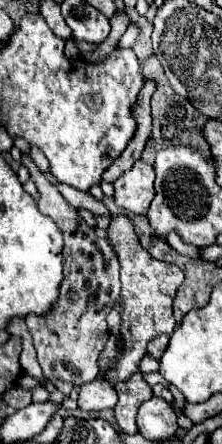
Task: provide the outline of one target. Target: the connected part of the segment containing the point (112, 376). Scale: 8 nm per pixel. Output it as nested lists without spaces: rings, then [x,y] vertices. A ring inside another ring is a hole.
[[[113,216],[111,226],[107,230],[109,242],[115,246],[119,264],[121,264],[121,300],[123,300],[123,322],[121,322],[121,338],[123,338],[123,352],[113,368],[109,368],[103,378],[111,384],[125,380],[133,372],[137,372],[137,364],[143,358],[147,344],[159,336],[167,334],[171,336],[175,330],[175,318],[173,318],[173,298],[177,288],[183,282],[183,272],[175,264],[167,264],[161,260],[155,260],[141,244],[133,230],[133,224],[127,216]]]

